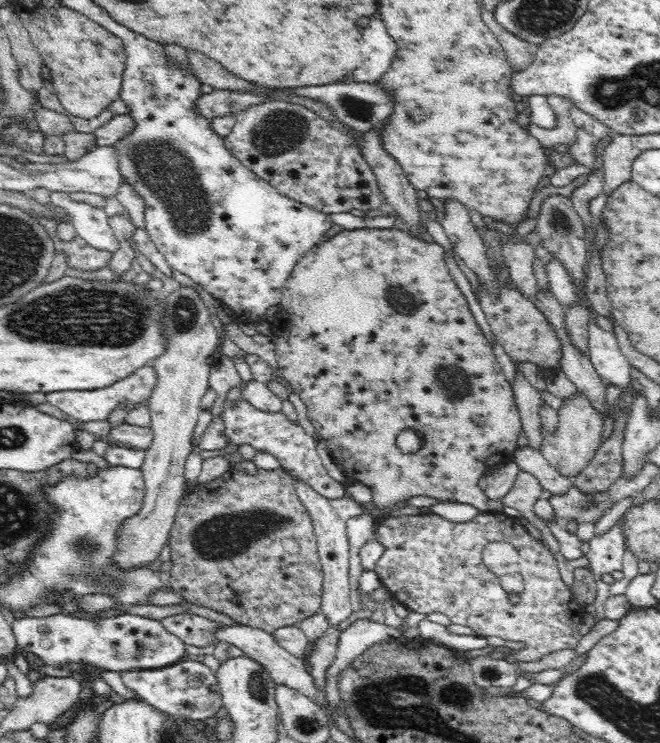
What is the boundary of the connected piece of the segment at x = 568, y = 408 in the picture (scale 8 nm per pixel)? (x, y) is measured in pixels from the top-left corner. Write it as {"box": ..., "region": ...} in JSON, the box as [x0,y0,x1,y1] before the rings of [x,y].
{"box":[540,392,607,478],"region":[[[578,392],[565,400],[562,408],[558,410],[558,415],[560,424],[556,430],[543,429],[540,453],[562,475],[574,478],[590,464],[590,460],[602,444],[607,417],[606,414],[597,412],[596,408],[589,404],[589,400]]]}

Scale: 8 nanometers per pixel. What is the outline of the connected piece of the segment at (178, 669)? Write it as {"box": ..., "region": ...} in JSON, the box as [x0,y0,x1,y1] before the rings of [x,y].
{"box":[121,659,223,723],"region":[[[188,659],[156,670],[122,671],[121,677],[124,684],[137,696],[173,717],[202,723],[222,718],[218,715],[223,704],[217,688],[216,672],[200,661]]]}

